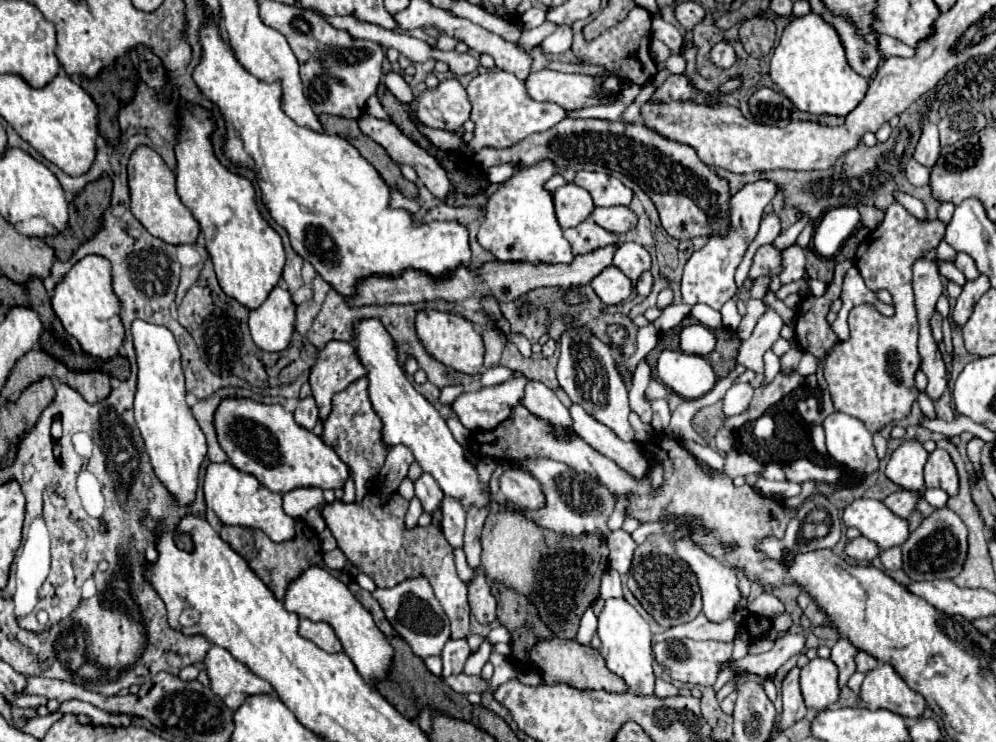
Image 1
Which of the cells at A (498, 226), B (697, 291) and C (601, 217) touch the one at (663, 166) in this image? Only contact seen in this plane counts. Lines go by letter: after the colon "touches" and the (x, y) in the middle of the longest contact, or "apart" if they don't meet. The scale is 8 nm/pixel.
A: touches (540, 160)
B: touches (728, 221)
C: apart

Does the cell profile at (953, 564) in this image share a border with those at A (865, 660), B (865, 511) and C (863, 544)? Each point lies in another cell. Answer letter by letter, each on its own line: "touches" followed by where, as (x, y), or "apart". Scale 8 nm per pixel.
A: apart
B: touches (905, 539)
C: apart

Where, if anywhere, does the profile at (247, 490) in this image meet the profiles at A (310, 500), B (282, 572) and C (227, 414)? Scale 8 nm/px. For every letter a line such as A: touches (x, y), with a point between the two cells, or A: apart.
A: touches (284, 510)
B: touches (279, 541)
C: touches (254, 477)

